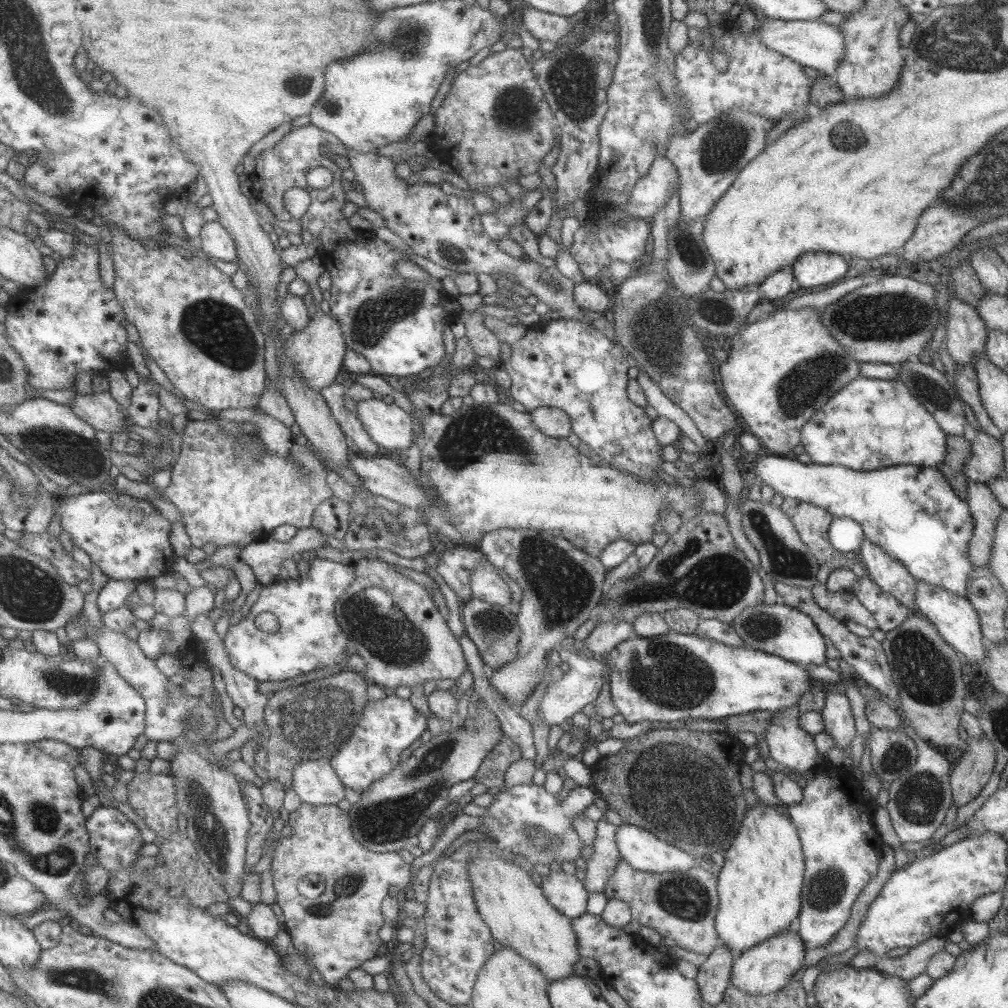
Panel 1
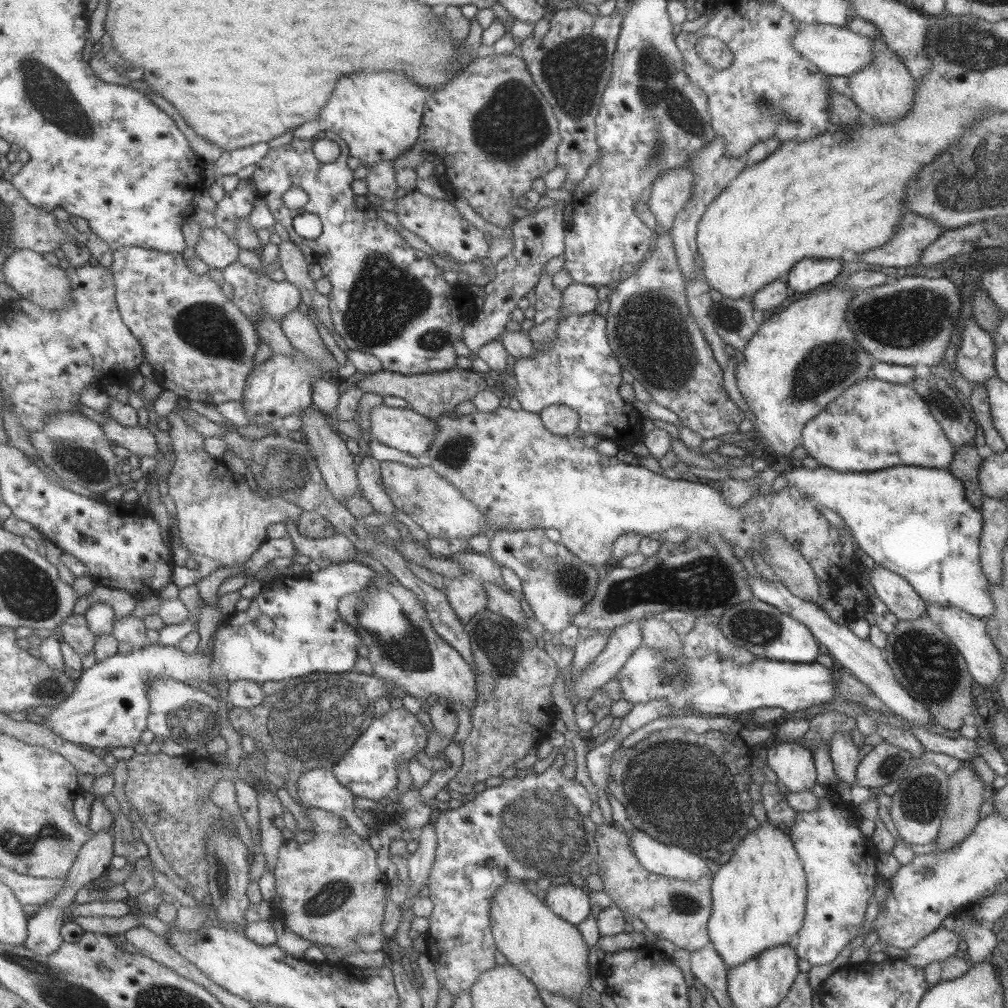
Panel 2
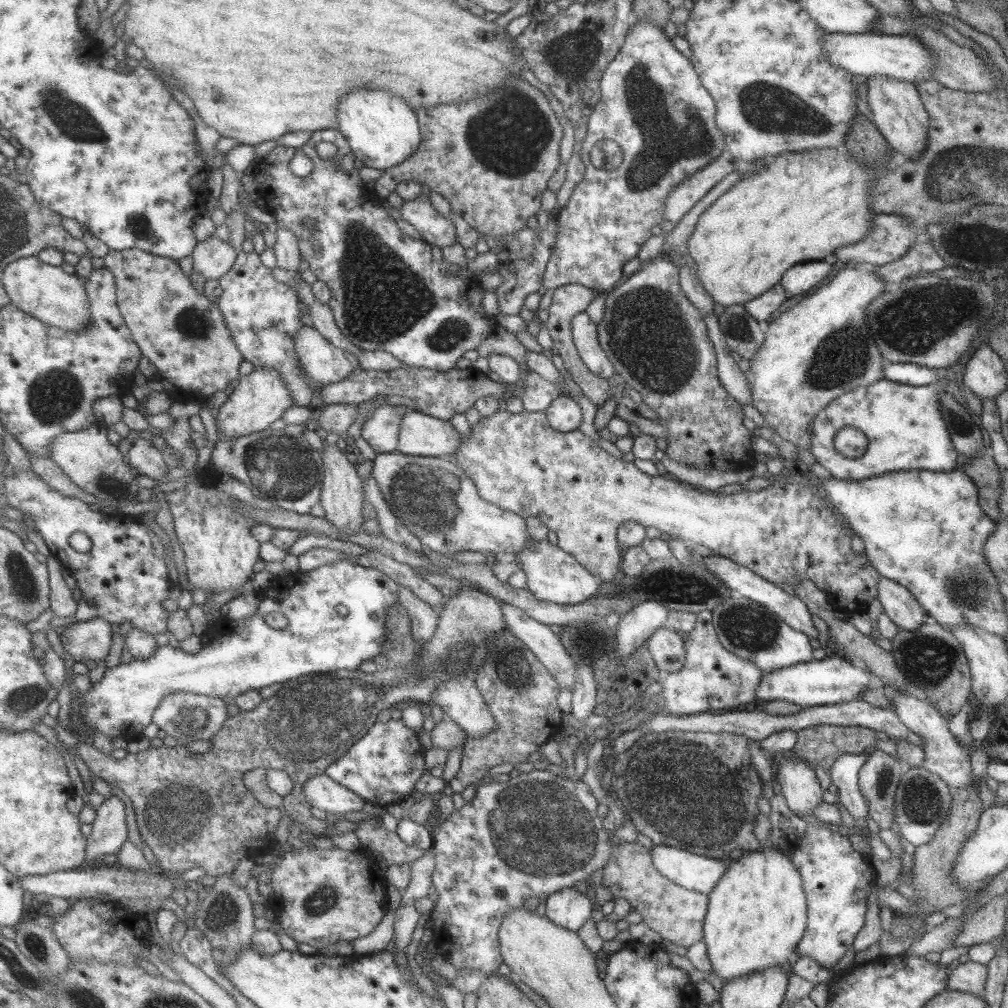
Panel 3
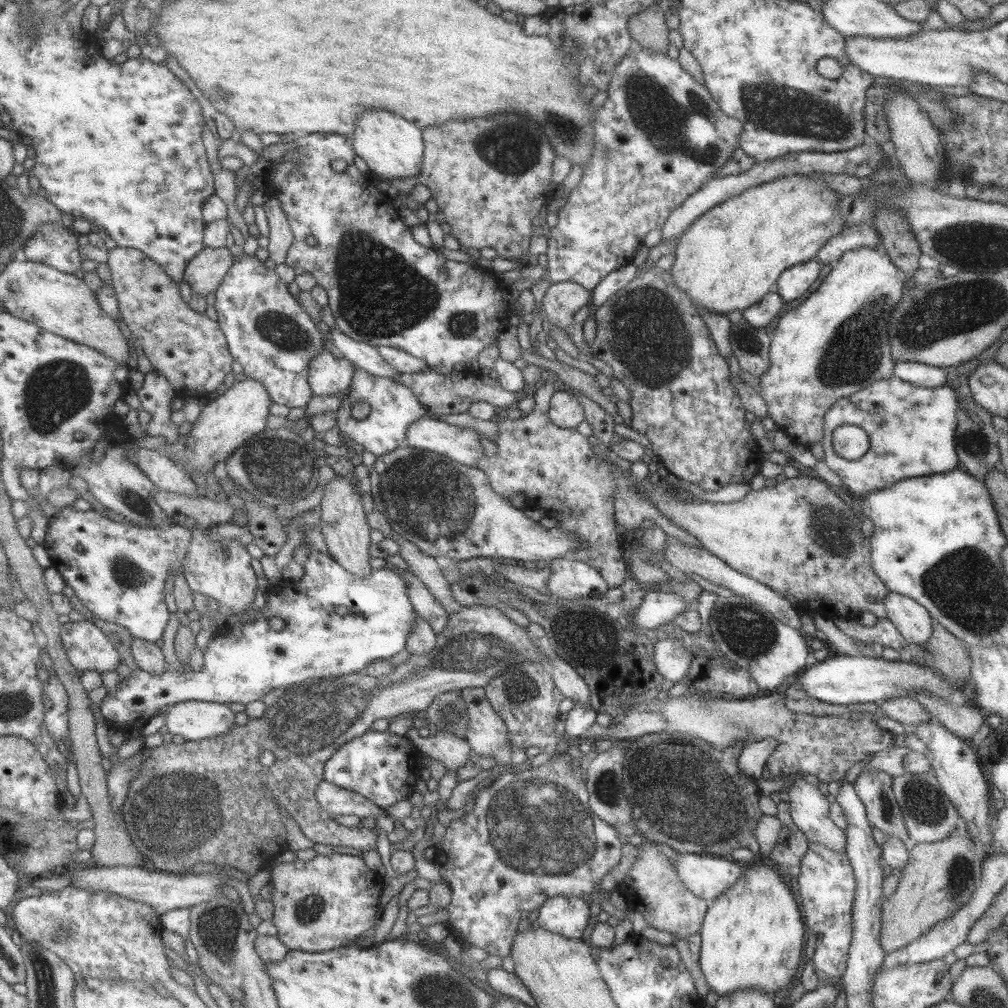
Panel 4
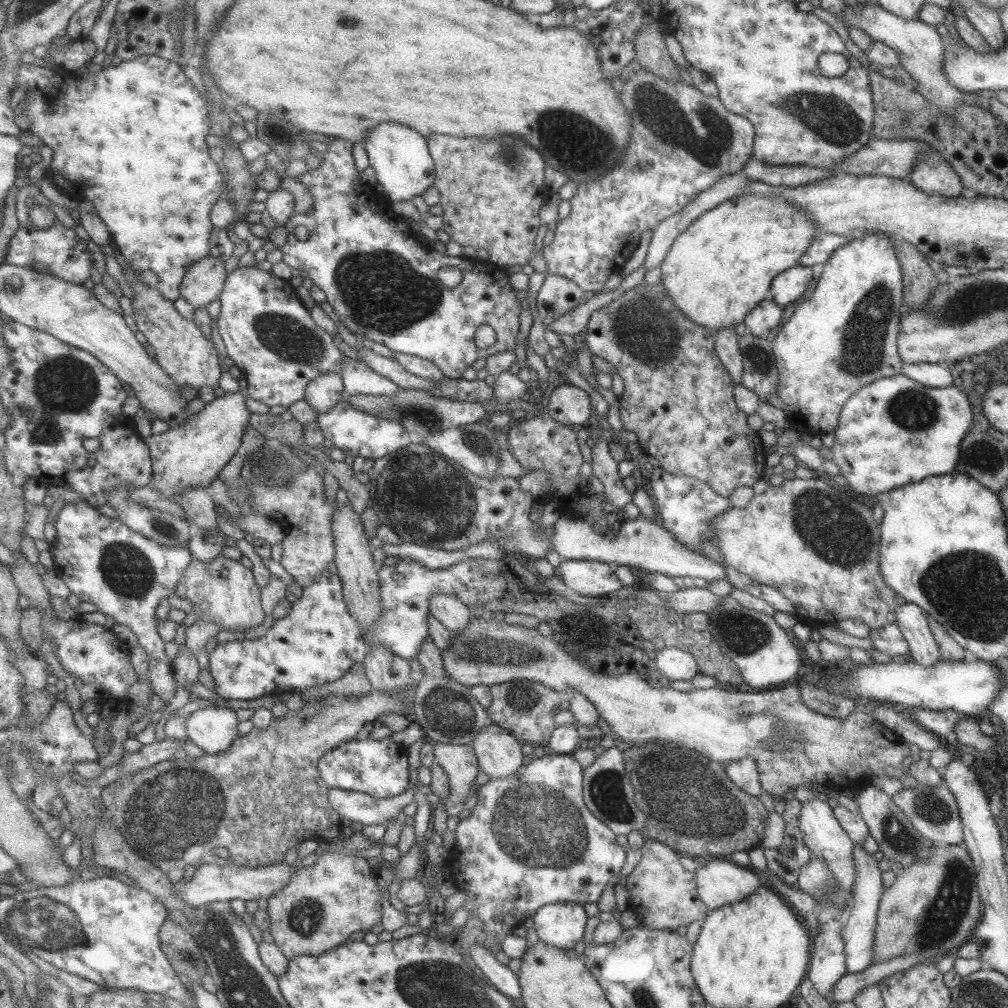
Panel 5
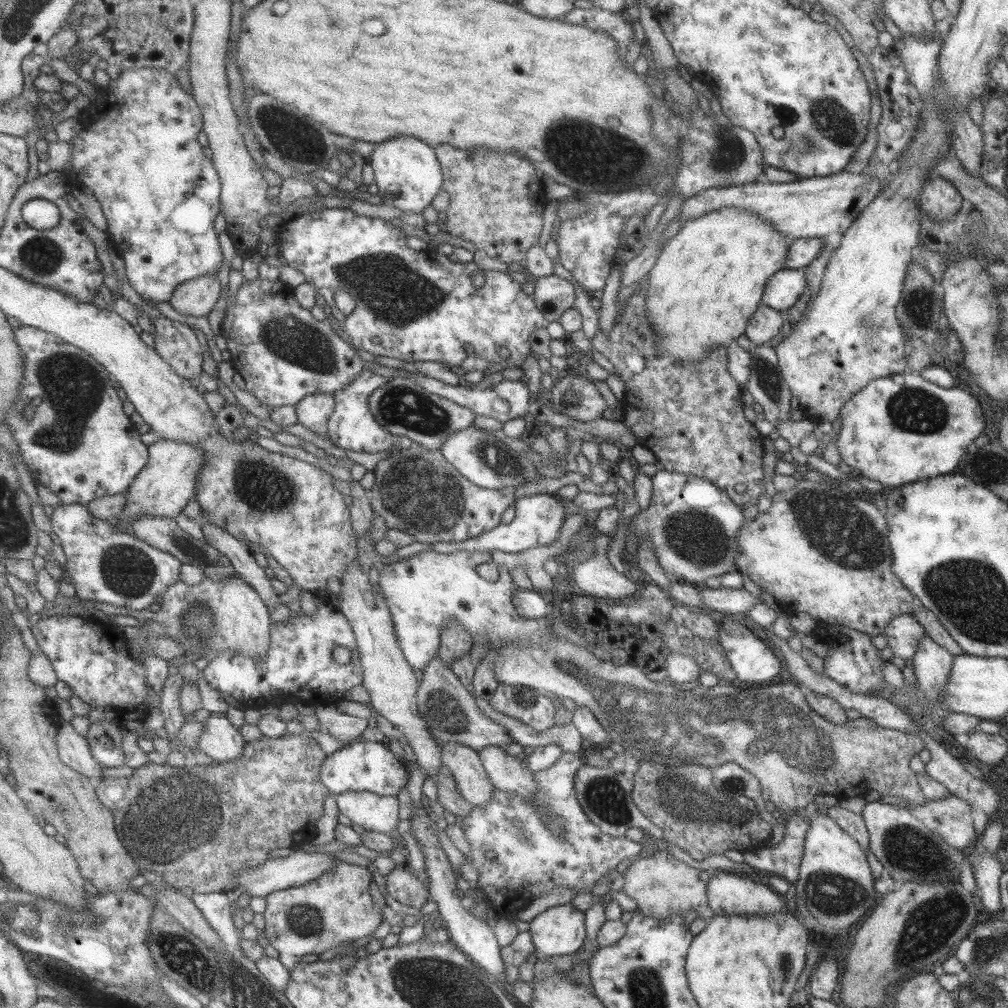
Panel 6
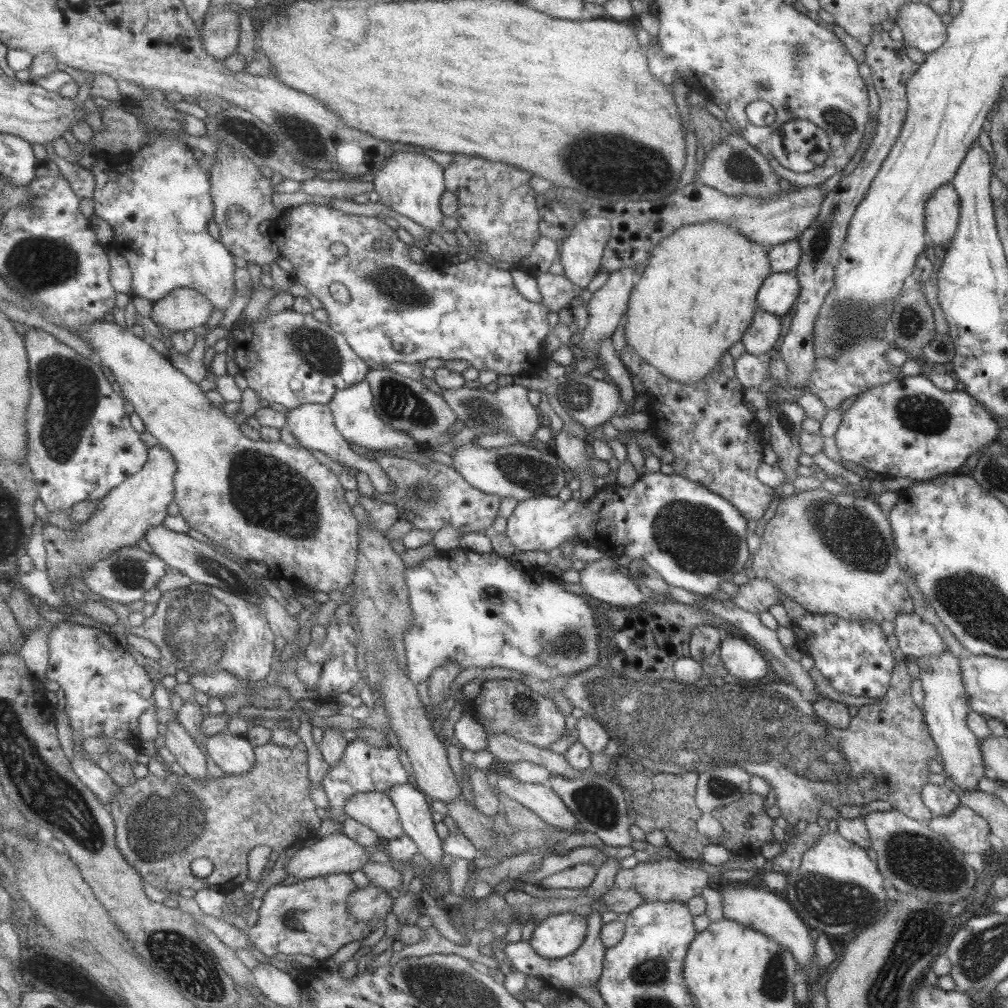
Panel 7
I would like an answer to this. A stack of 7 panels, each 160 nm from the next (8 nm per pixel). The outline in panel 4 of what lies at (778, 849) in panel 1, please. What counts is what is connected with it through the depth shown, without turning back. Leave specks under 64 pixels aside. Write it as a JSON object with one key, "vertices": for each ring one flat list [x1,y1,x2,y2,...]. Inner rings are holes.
{"vertices":[[771,866,745,867,738,881,706,908,697,960,708,990,718,997,750,988,780,998,795,983,805,928,793,895,778,874]]}

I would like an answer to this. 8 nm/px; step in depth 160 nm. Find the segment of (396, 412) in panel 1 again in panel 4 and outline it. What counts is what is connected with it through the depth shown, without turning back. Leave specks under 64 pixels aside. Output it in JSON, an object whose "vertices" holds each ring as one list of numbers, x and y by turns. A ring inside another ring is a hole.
{"vertices":[[429,415,415,420,407,427,403,445,428,450,473,467,484,456,479,433,471,428,455,426]]}

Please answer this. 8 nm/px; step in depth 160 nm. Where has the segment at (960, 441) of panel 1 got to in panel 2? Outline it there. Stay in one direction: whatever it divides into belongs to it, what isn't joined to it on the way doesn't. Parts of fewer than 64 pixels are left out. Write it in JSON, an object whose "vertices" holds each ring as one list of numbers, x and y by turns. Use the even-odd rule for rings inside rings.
{"vertices":[[971,443,955,451,947,470,956,476,964,486,965,498,975,509,981,508,982,492,980,491,978,472,982,458]]}

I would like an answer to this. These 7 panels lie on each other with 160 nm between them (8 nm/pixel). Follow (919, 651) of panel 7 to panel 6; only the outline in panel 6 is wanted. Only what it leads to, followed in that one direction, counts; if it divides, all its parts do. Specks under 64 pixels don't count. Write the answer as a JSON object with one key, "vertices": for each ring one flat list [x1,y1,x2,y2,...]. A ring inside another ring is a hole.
{"vertices":[[912,614,893,617,882,633,886,636,886,646,891,649,891,654,905,661,913,659,918,642,926,636,924,628]]}

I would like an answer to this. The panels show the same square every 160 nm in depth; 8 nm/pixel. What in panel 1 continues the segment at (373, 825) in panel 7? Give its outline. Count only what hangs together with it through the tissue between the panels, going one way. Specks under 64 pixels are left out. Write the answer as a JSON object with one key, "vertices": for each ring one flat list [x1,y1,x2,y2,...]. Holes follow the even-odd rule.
{"vertices":[[326,757,307,760,294,770,294,790,302,803,337,805,344,799,344,783]]}

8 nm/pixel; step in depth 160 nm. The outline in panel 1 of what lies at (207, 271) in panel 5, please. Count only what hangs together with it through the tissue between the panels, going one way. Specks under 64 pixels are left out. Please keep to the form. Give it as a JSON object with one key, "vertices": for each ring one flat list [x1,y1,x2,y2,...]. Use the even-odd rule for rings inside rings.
{"vertices":[[219,220,207,221,204,224,198,243,201,249,213,259,222,259,225,262,239,260,237,243]]}

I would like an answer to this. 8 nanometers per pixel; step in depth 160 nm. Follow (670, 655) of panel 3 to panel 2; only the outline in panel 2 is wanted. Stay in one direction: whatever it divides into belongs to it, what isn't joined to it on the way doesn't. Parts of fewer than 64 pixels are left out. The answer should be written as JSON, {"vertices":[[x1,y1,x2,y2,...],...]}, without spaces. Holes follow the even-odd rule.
{"vertices":[[647,616,641,623,642,645,653,650,679,650,682,641,678,634,659,618,659,616]]}

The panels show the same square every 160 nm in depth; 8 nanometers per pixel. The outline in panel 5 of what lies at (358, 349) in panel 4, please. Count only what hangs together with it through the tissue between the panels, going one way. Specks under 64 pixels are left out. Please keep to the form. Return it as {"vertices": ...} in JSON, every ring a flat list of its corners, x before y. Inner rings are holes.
{"vertices":[[363,347,362,351,357,351,361,356,361,362,365,363,368,367,372,367,377,374,388,378,393,384,401,388,414,388,422,391,427,391,434,386,434,381,421,378,407,372,398,362,395,362,389,357,383,357,373,353,368,348]]}

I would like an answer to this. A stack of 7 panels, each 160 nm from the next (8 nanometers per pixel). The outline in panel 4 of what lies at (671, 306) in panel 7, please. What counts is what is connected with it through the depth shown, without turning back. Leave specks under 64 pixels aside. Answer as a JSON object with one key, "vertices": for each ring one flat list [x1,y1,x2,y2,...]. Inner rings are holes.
{"vertices":[[823,174,791,175,751,187,732,196,698,216,676,240,671,269,674,285,696,306,721,315,745,310,759,302,764,294,775,290,780,272,807,262,831,235,845,227,838,212,839,194,825,187]]}

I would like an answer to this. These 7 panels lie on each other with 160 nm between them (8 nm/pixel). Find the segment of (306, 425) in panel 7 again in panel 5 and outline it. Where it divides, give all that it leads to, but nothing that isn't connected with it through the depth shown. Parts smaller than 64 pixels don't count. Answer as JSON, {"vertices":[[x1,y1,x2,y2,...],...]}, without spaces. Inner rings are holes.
{"vertices":[[324,372,309,383,304,399,312,404,313,410,316,410,319,415,327,412,339,402,342,390,343,383,340,373]]}

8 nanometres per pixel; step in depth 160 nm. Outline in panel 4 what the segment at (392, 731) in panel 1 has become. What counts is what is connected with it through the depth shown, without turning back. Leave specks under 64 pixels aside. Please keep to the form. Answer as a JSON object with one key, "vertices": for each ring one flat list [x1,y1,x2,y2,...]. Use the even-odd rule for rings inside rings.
{"vertices":[[369,730,360,737,344,742,324,762,323,780,363,795,385,810,414,792,415,783,420,778,420,756,421,751,405,735,395,735,387,730]]}

